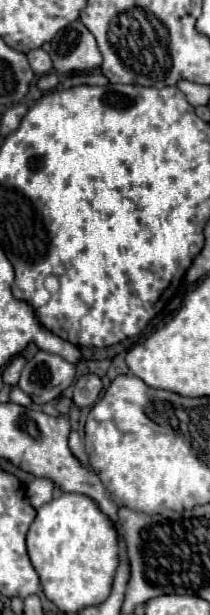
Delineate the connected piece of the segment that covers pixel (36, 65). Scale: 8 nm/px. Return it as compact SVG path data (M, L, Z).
M37 48L33 52L27 52L27 58L29 58L29 64L31 64L31 68L33 68L33 72L37 76L49 74L53 70L53 64L51 64L49 54L45 50L41 50L41 48Z

